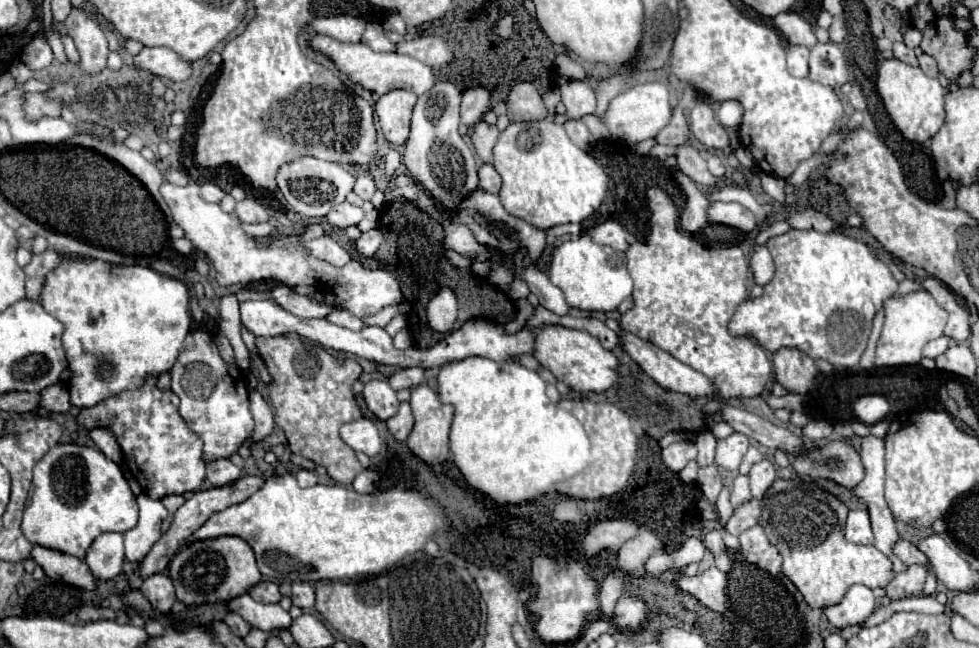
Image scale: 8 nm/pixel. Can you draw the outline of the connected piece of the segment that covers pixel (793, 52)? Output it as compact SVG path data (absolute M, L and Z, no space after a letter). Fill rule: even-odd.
M806 47L788 49L788 71L794 77L808 77L808 49Z

